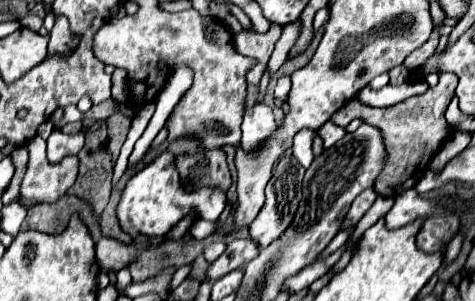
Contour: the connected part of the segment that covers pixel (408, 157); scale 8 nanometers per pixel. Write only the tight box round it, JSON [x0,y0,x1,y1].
[331,73,459,197]

